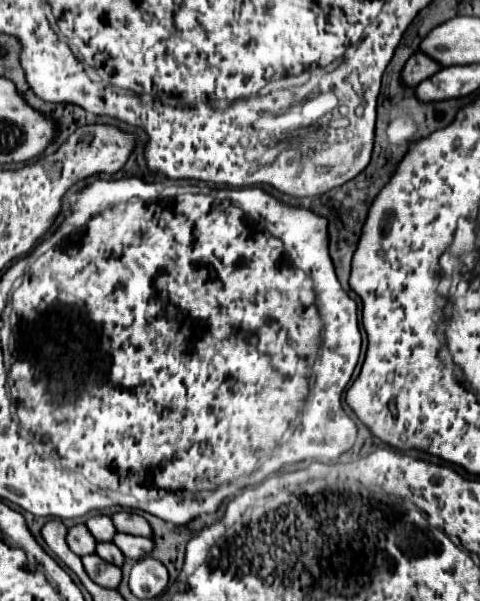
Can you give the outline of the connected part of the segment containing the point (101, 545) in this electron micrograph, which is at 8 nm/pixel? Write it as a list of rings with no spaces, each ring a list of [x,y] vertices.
[[[97,542],[97,548],[95,548],[95,554],[99,558],[103,558],[105,562],[111,562],[115,566],[121,566],[125,556],[121,554],[121,550],[117,546],[113,546],[113,542]]]

